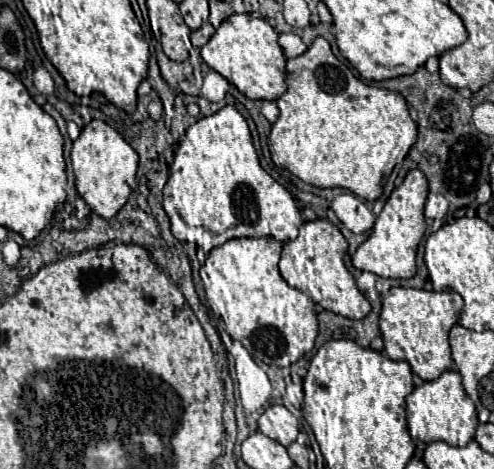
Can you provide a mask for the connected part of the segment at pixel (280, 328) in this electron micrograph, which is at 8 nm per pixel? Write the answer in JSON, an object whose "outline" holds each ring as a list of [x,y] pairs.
{"outline":[[[234,238],[226,244],[214,248],[204,262],[204,290],[208,304],[214,314],[220,314],[224,320],[226,332],[232,340],[238,340],[256,362],[264,362],[268,366],[290,366],[306,352],[314,348],[318,336],[318,320],[314,312],[314,302],[300,290],[290,288],[286,280],[278,272],[282,244],[274,238]]]}

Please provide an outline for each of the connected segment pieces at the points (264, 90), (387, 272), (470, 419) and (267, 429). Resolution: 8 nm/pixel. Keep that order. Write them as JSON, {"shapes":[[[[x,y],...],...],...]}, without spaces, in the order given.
{"shapes":[[[[232,14],[200,50],[204,62],[234,84],[246,98],[276,100],[286,92],[284,66],[286,58],[278,44],[276,30],[260,16]]],[[[410,170],[404,182],[394,188],[388,202],[384,204],[370,238],[358,246],[352,256],[352,264],[358,270],[372,272],[382,278],[412,278],[416,274],[416,248],[426,232],[424,204],[428,196],[428,182],[420,170]]],[[[448,370],[440,378],[432,382],[424,382],[422,386],[414,388],[414,392],[406,398],[406,414],[408,414],[410,436],[426,444],[442,440],[450,446],[462,448],[474,438],[476,426],[478,426],[474,402],[466,396],[462,388],[462,376],[454,370]]],[[[282,404],[266,408],[258,420],[258,428],[282,446],[290,446],[298,438],[298,420]]]]}

